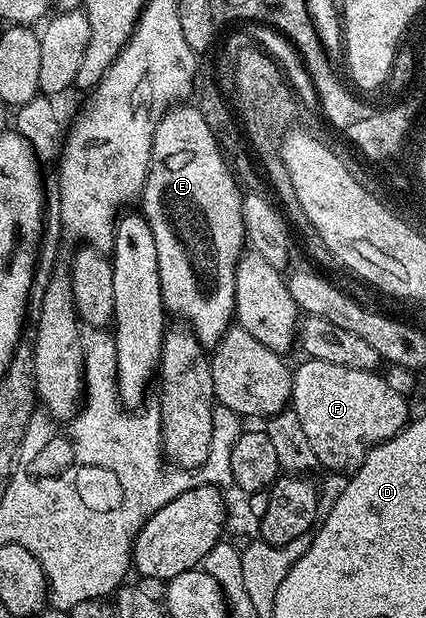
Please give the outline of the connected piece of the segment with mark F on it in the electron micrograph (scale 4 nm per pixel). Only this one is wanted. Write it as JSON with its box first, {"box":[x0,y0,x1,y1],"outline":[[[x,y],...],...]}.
{"box":[290,359,409,475],"outline":[[[304,359],[301,362],[300,366],[295,366],[292,375],[290,408],[298,415],[302,423],[302,432],[310,442],[310,448],[321,466],[325,465],[336,473],[351,475],[364,461],[369,449],[389,441],[408,424],[409,402],[394,391],[379,372],[371,369],[358,371],[354,367],[338,367],[338,363],[322,363],[311,359]]]}

